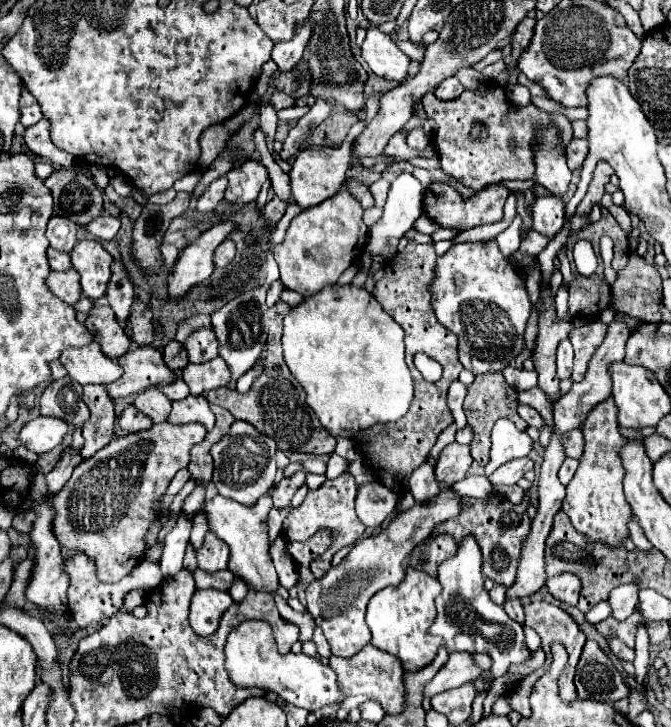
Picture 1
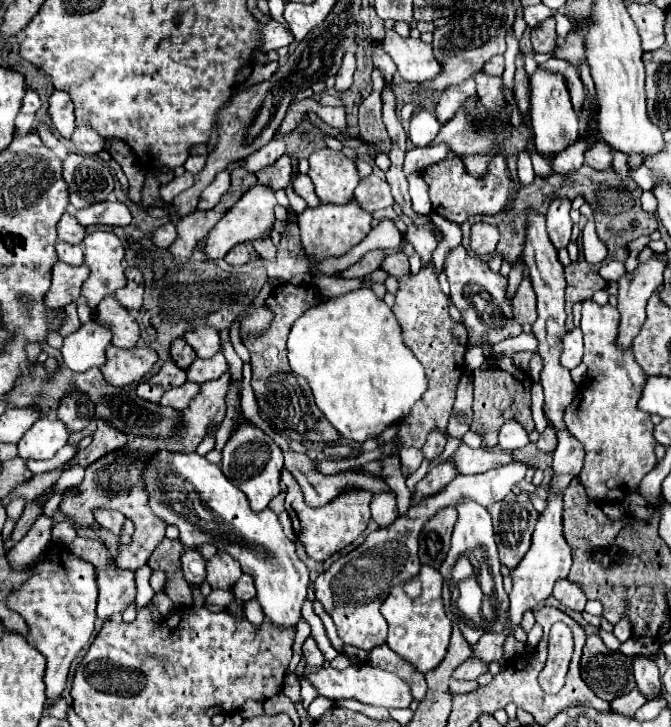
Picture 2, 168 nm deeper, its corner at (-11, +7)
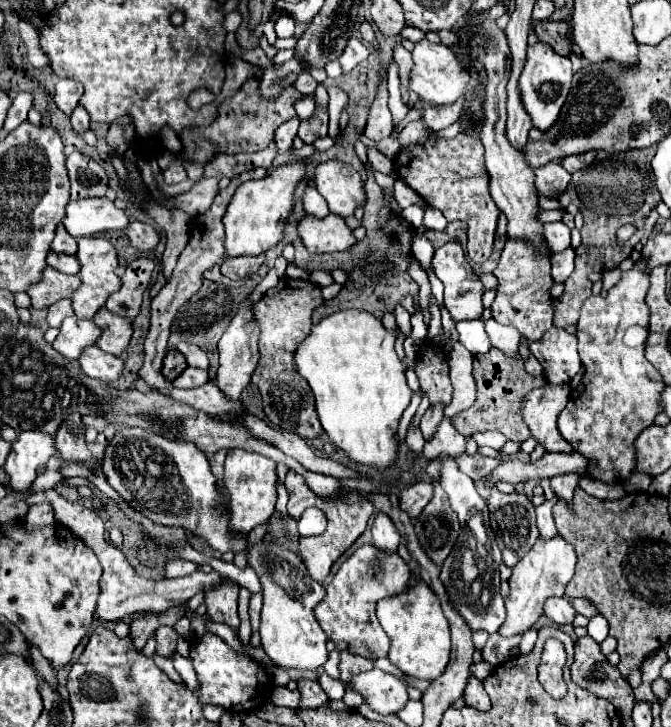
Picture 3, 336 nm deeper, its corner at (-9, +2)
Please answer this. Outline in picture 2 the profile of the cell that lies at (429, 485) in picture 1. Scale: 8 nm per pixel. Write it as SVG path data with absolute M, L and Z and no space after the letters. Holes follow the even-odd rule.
M438 430L430 432L430 434L428 434L428 440L426 440L424 448L422 448L424 458L426 458L426 460L430 460L430 462L438 460L438 458L442 456L442 452L444 452L446 440L448 440L448 436L446 436L446 434L442 434L442 432L438 432Z

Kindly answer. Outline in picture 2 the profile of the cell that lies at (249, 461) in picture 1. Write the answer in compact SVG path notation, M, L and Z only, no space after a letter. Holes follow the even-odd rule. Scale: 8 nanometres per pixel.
M240 424L240 428L232 432L222 450L220 468L224 476L228 476L228 480L232 480L232 484L236 484L248 496L252 510L260 512L280 492L280 472L284 468L284 456L282 450L272 442L272 438L266 436L260 428L252 424Z

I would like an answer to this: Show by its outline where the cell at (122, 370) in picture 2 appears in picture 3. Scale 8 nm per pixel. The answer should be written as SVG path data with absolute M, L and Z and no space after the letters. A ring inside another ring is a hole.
M90 345L90 349L82 351L82 357L78 357L80 369L94 379L100 379L104 383L116 381L124 369L124 361L116 355L102 353L96 345Z

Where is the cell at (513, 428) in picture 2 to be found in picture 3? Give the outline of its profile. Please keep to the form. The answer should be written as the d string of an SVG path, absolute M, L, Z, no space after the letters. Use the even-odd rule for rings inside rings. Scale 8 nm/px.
M484 431L484 433L474 433L472 439L478 443L478 447L492 447L496 451L500 451L500 447L508 441L502 433L498 431Z

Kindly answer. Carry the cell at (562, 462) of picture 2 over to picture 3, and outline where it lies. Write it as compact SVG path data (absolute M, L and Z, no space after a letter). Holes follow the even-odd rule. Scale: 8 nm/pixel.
M566 473L566 475L558 475L550 479L550 485L554 489L554 493L558 495L558 499L566 501L568 505L572 505L572 497L574 497L574 489L578 485L578 475L576 473Z

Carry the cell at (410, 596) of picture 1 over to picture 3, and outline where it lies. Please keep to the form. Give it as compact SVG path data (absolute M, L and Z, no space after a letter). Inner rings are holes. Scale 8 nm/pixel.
M418 581L416 587L390 597L388 601L380 601L376 613L390 637L388 659L396 667L400 667L408 677L426 681L434 681L444 673L450 657L450 629L440 607L440 599L424 581Z

